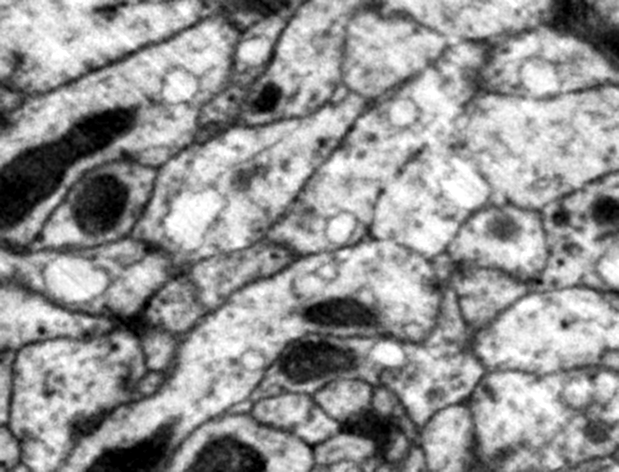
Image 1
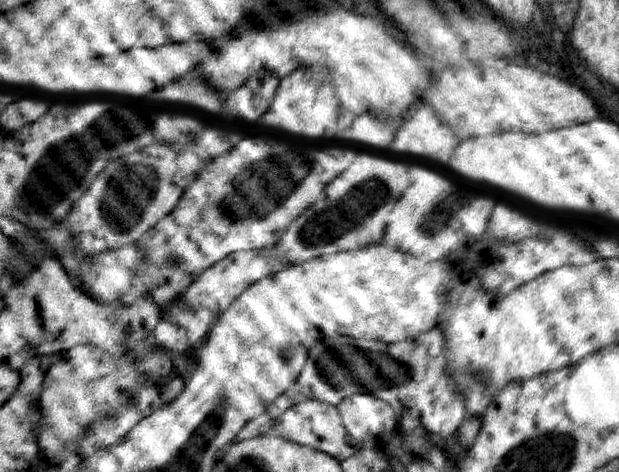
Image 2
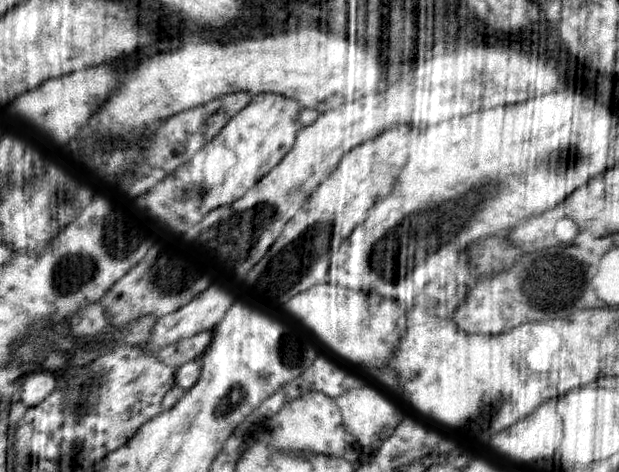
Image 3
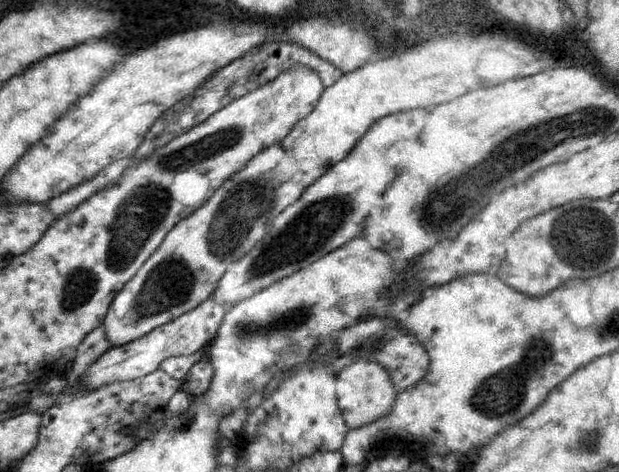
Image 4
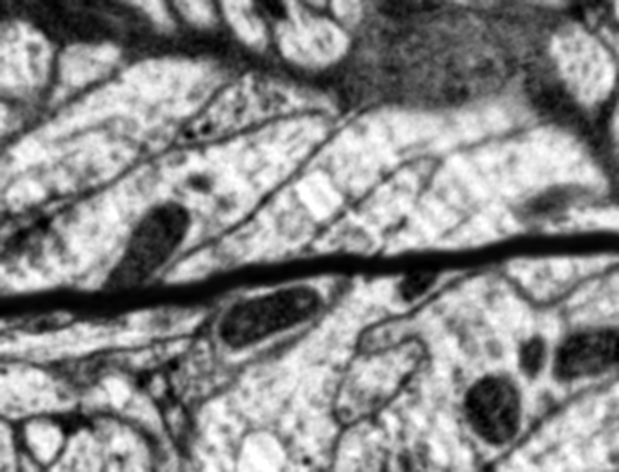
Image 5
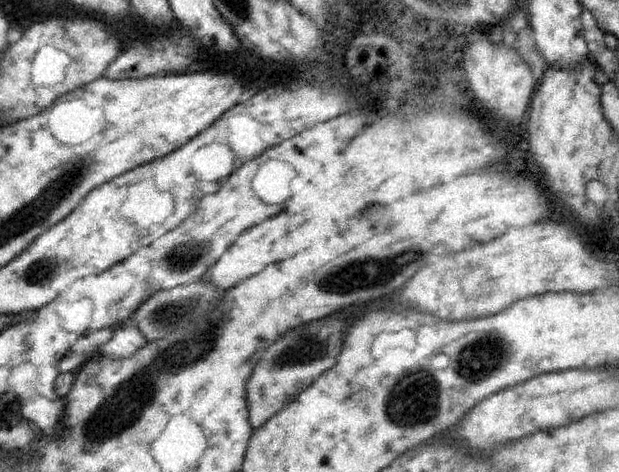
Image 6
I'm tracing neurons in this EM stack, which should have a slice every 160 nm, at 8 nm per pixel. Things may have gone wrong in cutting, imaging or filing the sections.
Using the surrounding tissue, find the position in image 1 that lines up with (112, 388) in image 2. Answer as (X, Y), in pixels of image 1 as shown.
(82, 378)

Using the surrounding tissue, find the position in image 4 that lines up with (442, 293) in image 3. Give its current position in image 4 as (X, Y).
(487, 249)

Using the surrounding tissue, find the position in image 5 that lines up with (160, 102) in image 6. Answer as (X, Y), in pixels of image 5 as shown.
(230, 163)

